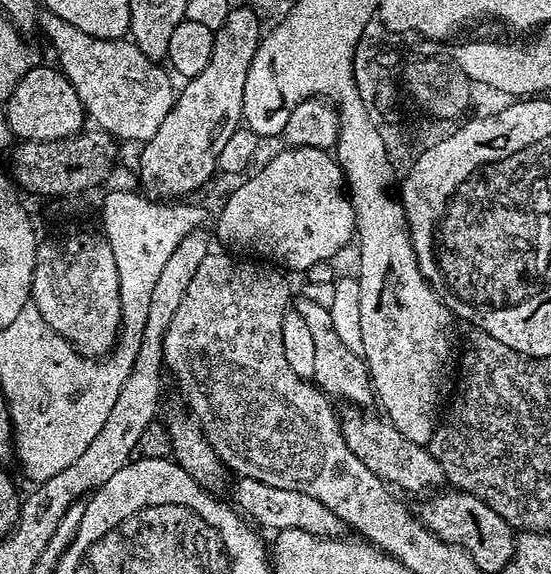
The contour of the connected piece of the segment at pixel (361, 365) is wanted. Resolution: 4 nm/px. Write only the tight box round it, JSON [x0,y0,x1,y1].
[294,298,374,406]

